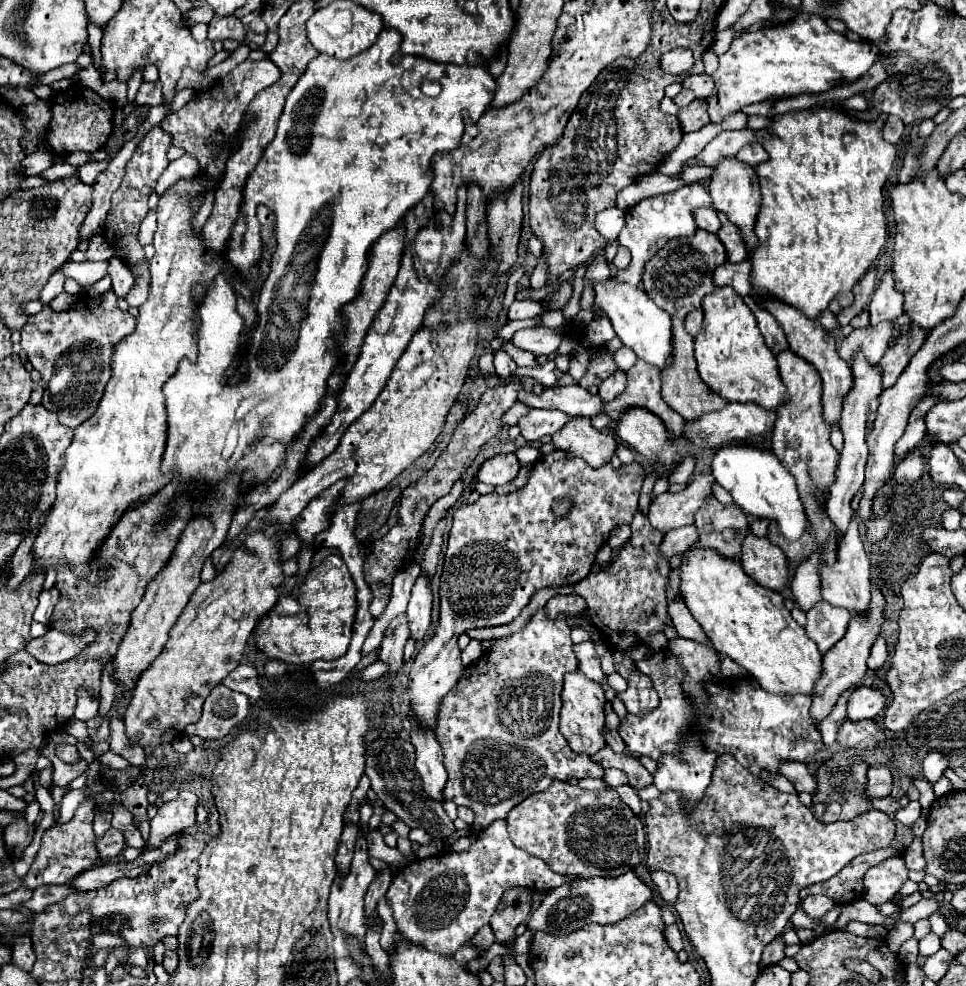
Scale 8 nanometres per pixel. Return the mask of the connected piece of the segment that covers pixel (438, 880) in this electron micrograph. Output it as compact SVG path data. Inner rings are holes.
M497 820L485 828L471 850L463 854L447 850L439 856L403 866L393 876L385 898L393 912L397 932L407 942L423 946L429 952L455 954L471 942L481 926L491 922L507 890L531 888L533 892L547 892L577 880L577 876L555 874L541 858L517 848L507 834L505 820Z

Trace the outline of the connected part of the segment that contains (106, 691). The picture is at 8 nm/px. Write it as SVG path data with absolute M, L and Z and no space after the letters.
M113 659L105 664L105 668L103 668L101 676L101 697L98 711L101 716L105 716L107 712L111 710L113 702L116 698L115 695L117 694L118 688L120 688L111 680L111 672L113 672Z

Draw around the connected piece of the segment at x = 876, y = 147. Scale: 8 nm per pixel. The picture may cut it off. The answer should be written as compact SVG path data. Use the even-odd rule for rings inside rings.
M839 108L799 110L773 118L767 130L773 130L777 138L763 146L771 160L755 168L763 198L753 228L757 246L749 254L753 264L751 296L757 308L767 310L765 302L773 298L817 320L829 302L841 292L851 292L877 260L887 236L881 188L895 162L895 144L881 138L883 122L885 116L875 122L855 122L839 114Z

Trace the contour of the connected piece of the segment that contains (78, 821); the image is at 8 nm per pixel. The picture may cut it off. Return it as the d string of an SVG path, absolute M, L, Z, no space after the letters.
M86 799L83 804L75 810L75 816L71 822L67 824L53 824L51 828L47 828L43 832L41 838L41 848L35 856L35 862L31 866L31 870L27 872L27 876L21 878L21 886L35 890L41 884L46 885L62 885L71 882L77 874L89 870L93 866L93 862L97 860L97 850L93 850L93 814L96 813L98 805L92 799Z

